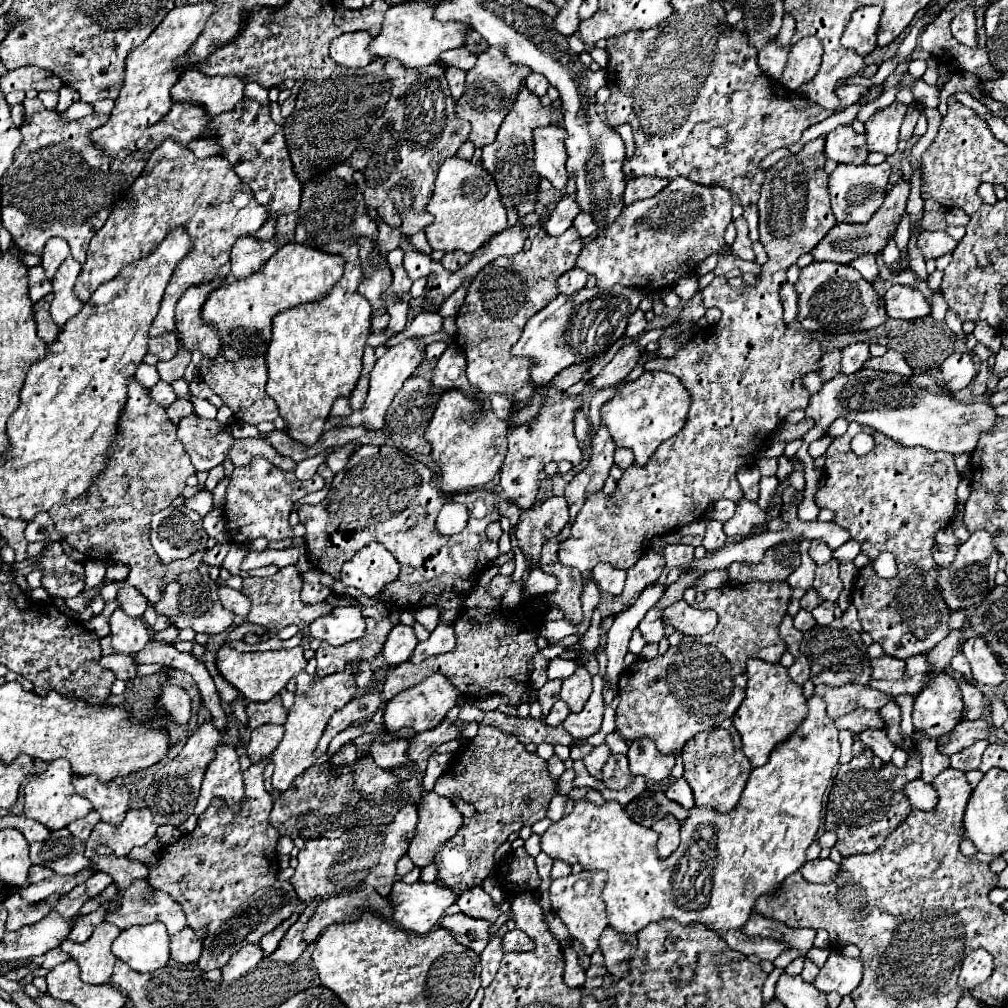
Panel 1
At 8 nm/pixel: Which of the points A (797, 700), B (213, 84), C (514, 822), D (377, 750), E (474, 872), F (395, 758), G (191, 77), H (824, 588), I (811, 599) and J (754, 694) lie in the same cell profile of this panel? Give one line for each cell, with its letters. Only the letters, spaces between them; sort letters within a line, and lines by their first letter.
A J
B G
C E
D F
H
I

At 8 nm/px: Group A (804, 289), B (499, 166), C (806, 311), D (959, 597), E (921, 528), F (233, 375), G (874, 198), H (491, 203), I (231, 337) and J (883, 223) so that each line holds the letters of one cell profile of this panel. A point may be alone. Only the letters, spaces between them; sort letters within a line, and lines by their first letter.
A C
B
D
E
F
G
H
I
J

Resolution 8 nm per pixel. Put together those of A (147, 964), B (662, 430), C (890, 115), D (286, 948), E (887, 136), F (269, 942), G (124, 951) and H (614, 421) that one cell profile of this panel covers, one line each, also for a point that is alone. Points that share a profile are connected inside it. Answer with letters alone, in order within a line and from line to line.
A G
B H
C E
D
F

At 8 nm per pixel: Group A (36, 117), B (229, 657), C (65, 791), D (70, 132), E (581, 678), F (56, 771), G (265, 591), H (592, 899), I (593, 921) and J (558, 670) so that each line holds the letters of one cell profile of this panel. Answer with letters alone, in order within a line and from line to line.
A D
B
C F
E
G
H I
J

